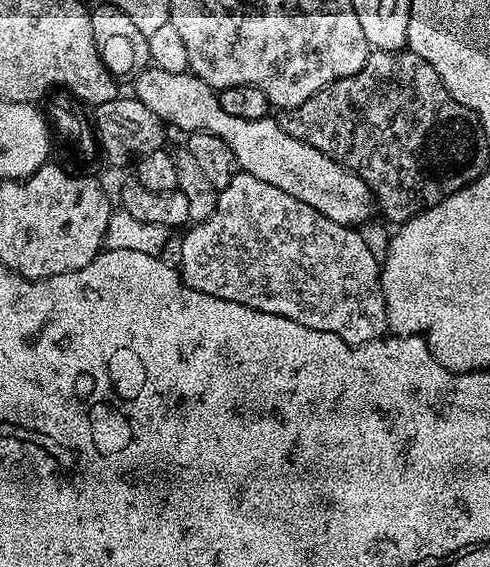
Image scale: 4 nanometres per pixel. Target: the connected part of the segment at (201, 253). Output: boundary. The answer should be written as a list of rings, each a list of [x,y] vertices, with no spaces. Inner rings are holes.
[[[237,171],[234,179],[230,179],[228,186],[219,190],[214,215],[210,215],[210,219],[205,221],[195,222],[187,232],[183,234],[182,263],[178,267],[178,272],[186,284],[194,287],[194,291],[202,291],[218,299],[230,299],[230,303],[242,303],[242,307],[250,307],[254,311],[282,315],[282,319],[294,319],[294,323],[302,323],[302,327],[314,327],[314,331],[330,331],[330,335],[338,335],[338,339],[351,345],[365,345],[389,332],[386,299],[380,286],[382,265],[378,257],[372,254],[371,247],[364,242],[360,231],[326,219],[326,215],[314,211],[314,207],[306,207],[306,203],[294,199],[294,195],[286,195],[286,191],[278,191],[278,187],[270,187],[270,183],[262,183],[262,179],[254,179],[254,175]]]

